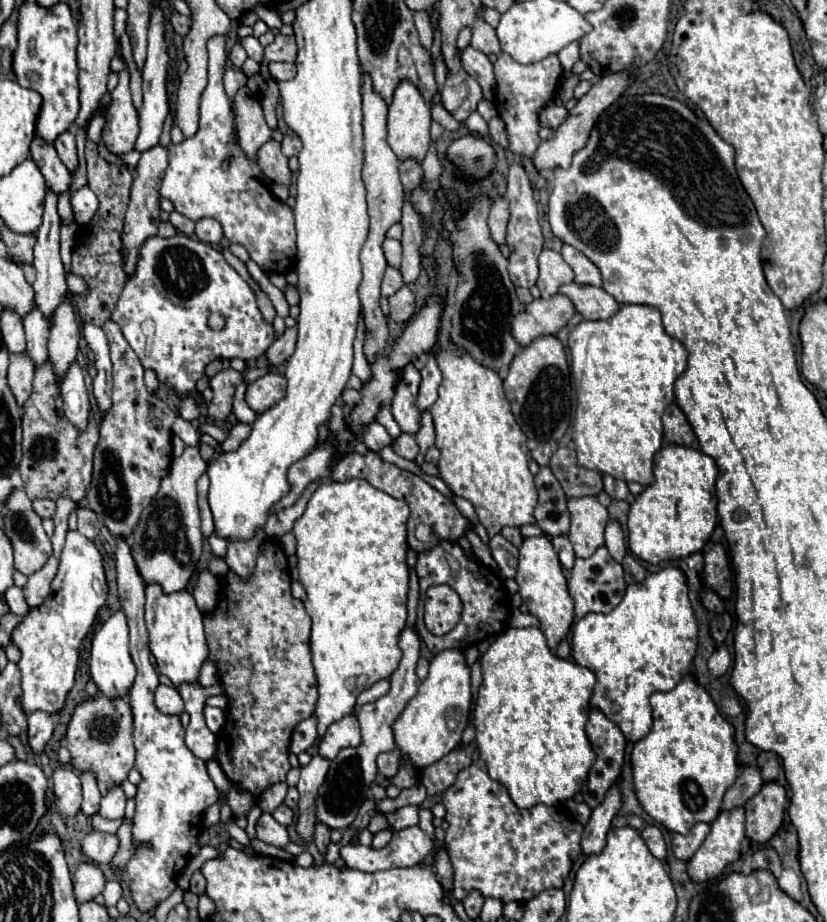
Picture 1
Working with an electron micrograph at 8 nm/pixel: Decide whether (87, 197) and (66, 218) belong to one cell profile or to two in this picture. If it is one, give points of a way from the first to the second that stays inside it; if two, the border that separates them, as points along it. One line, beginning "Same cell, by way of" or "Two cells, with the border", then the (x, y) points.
Two cells, with the border (70, 191), (70, 201), (76, 223)

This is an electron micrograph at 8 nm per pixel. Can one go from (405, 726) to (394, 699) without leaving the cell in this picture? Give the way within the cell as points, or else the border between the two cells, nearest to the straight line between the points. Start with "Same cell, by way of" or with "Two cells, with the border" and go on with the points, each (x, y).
Two cells, with the border (379, 776), (376, 765), (377, 756), (396, 748), (393, 726), (407, 707), (407, 704), (409, 704), (409, 700), (412, 700), (417, 695), (419, 682)

